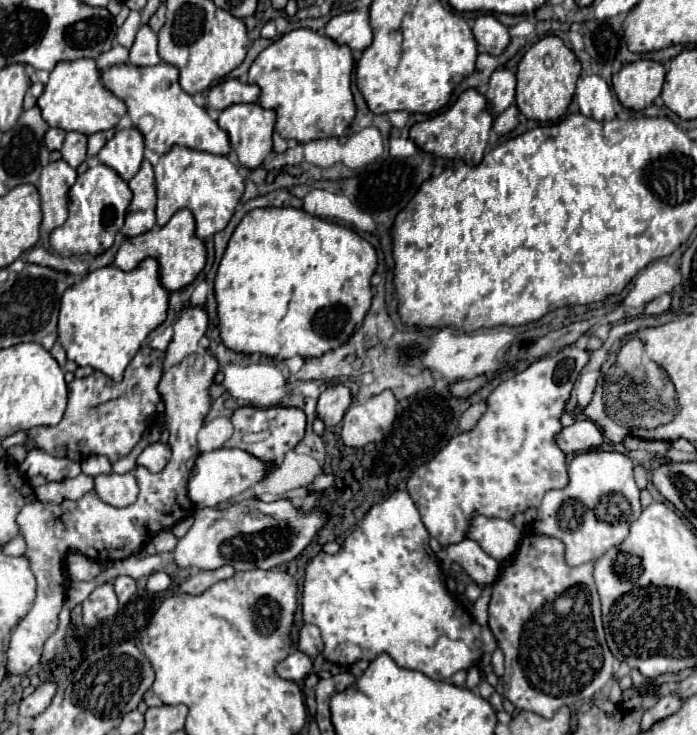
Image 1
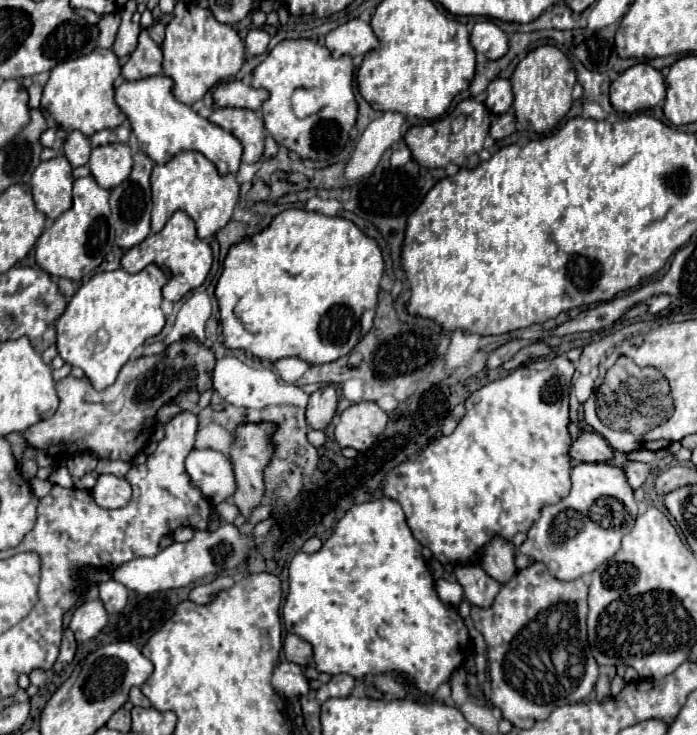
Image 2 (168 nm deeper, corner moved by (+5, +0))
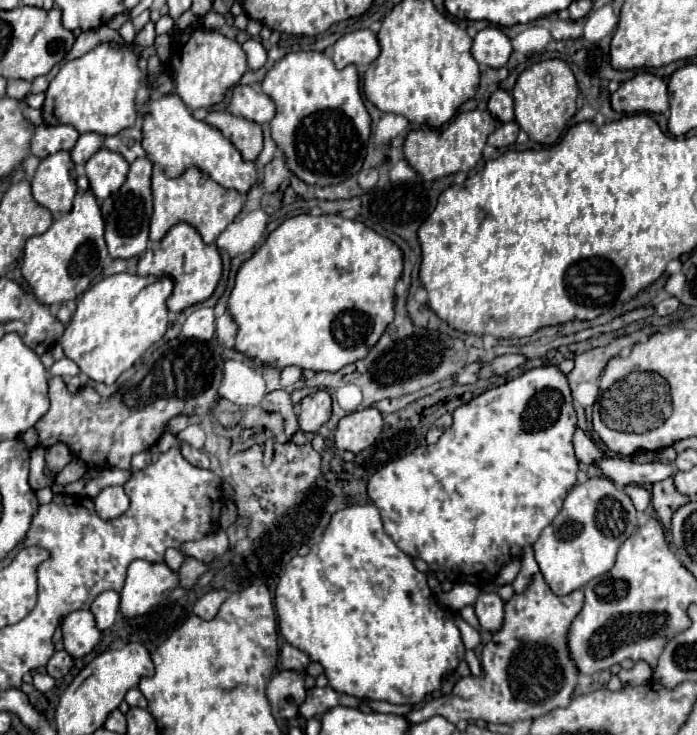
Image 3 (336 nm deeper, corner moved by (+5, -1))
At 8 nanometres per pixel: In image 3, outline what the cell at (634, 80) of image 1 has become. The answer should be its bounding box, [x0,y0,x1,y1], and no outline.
[612,73,668,113]

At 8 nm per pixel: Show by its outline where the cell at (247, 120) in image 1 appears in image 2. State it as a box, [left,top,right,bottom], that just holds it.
[208,108,266,164]

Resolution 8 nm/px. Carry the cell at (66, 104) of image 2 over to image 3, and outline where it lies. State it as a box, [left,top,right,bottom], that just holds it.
[42,43,144,135]

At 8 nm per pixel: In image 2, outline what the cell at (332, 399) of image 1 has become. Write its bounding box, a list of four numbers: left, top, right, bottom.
[306,386,338,430]

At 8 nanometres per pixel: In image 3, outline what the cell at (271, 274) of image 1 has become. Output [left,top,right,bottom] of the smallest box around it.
[228,215,404,371]

